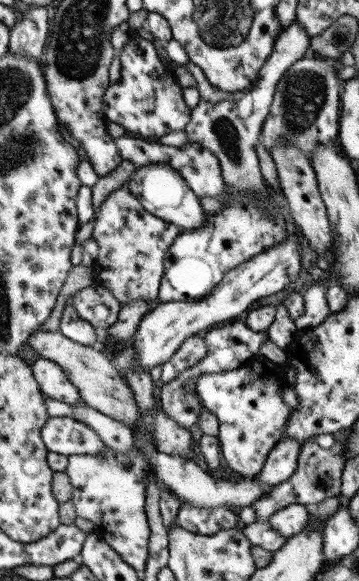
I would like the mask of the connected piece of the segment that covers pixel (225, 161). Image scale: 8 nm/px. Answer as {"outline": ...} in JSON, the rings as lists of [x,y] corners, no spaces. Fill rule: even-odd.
{"outline":[[[294,19],[285,31],[279,33],[273,53],[265,60],[257,79],[248,88],[234,92],[221,91],[214,86],[198,65],[191,62],[182,65],[196,79],[200,93],[199,103],[192,109],[191,119],[184,130],[189,142],[205,147],[219,159],[223,181],[230,187],[229,194],[235,197],[243,195],[249,201],[265,201],[263,207],[271,211],[269,216],[273,215],[273,200],[276,195],[262,177],[256,147],[261,139],[261,129],[268,116],[278,81],[284,77],[287,69],[303,58],[307,49],[310,49],[310,36]]]}

